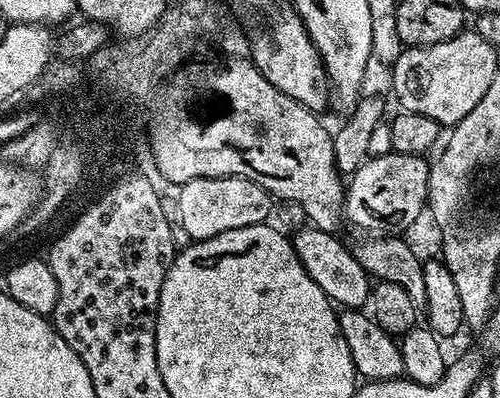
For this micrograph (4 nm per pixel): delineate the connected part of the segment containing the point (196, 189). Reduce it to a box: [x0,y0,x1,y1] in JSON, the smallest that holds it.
[176,176,274,242]

